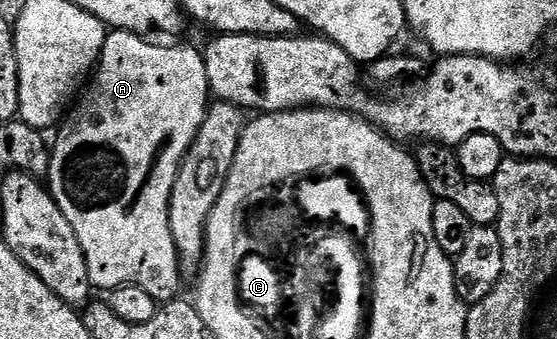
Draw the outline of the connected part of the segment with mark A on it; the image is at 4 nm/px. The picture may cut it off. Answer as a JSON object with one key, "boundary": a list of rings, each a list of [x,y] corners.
{"boundary":[[[116,29],[108,32],[103,44],[103,54],[99,56],[98,66],[90,81],[86,86],[86,89],[88,88],[87,94],[85,94],[85,89],[82,96],[78,98],[78,101],[80,100],[79,106],[77,106],[77,101],[74,108],[70,110],[69,116],[62,122],[61,128],[58,130],[58,133],[60,132],[59,138],[56,139],[55,145],[53,141],[51,166],[46,171],[46,176],[51,177],[51,181],[49,180],[51,197],[57,203],[57,207],[61,207],[61,215],[65,215],[65,219],[69,219],[69,227],[73,227],[73,231],[77,235],[77,243],[81,243],[81,251],[85,255],[85,263],[87,264],[87,280],[96,290],[110,291],[122,285],[136,285],[141,287],[141,291],[149,291],[149,295],[153,295],[153,299],[160,303],[176,300],[180,296],[181,278],[179,276],[177,247],[173,247],[173,231],[169,231],[169,199],[173,191],[173,183],[177,179],[177,171],[181,167],[189,147],[197,139],[197,131],[201,127],[201,123],[207,117],[209,90],[202,52],[198,48],[195,50],[191,45],[175,45],[172,49],[167,45],[154,45],[151,39],[146,36],[130,33],[124,29]]]}

